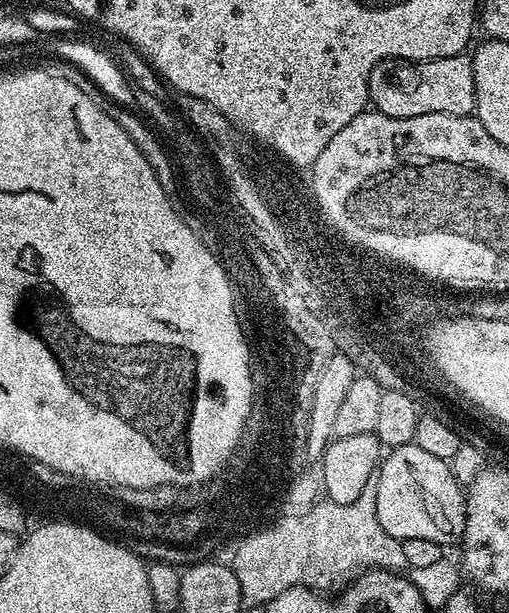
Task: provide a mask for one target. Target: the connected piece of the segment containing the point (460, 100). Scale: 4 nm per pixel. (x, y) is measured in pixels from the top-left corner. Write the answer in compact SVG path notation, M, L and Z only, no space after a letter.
M468 54L437 60L383 60L370 70L368 99L383 116L414 118L422 114L470 116L476 111L472 57Z

